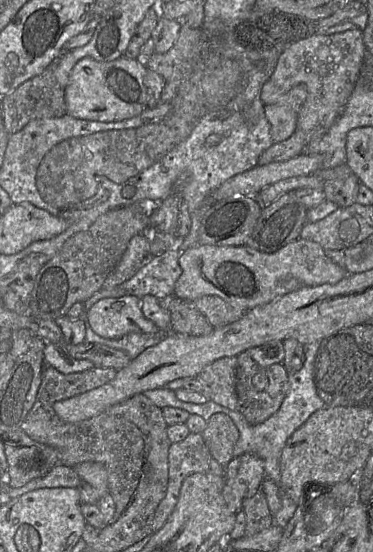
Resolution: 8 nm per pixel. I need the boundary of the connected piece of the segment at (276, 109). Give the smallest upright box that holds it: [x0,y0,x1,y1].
[264,86,307,143]

